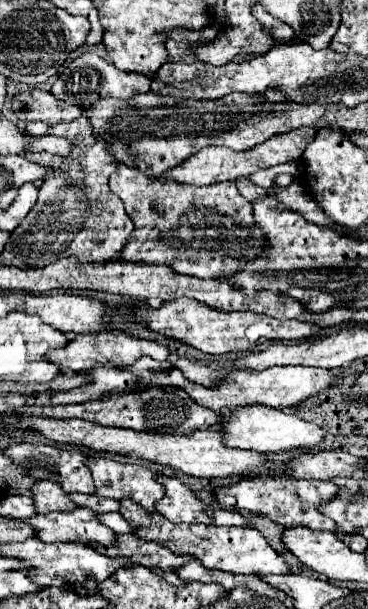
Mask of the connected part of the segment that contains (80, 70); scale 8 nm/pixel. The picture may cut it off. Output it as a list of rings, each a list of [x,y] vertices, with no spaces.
[[[88,50],[80,54],[76,60],[72,60],[62,74],[52,84],[52,96],[58,100],[64,100],[66,104],[76,104],[80,108],[92,106],[100,98],[130,98],[138,92],[150,90],[150,78],[138,72],[122,72],[112,62],[106,62],[100,58],[94,50]]]

